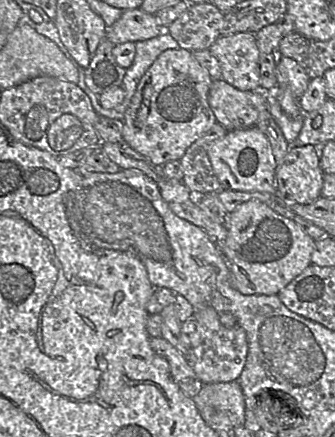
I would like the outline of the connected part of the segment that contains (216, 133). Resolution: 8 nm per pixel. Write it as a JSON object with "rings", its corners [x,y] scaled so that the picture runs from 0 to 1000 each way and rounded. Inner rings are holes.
{"rings":[[[642,281],[630,295],[603,314],[588,318],[534,366],[543,380],[543,419],[570,437],[606,444],[651,442],[660,437],[660,421],[645,405],[621,359],[621,339],[639,325],[669,314],[681,300],[654,281]]]}

